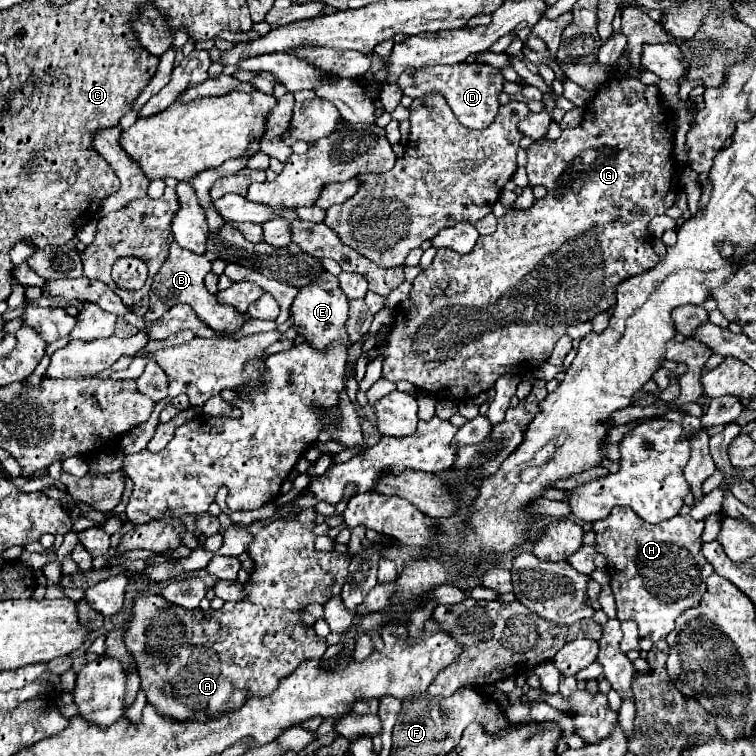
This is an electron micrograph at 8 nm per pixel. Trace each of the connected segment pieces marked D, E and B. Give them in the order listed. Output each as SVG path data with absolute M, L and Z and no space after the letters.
M457 63L457 65L435 65L423 67L419 71L403 71L399 75L399 87L403 95L415 99L427 93L441 93L461 125L469 129L485 129L493 123L499 111L499 95L503 93L503 71L487 63Z
M325 271L315 283L299 289L297 299L303 299L303 301L293 301L291 319L293 319L293 325L297 327L297 333L305 335L305 339L313 347L323 349L329 341L341 341L351 345L347 339L347 333L343 331L343 323L347 319L347 297L343 295L339 279L335 275Z
M171 243L169 247L169 257L163 263L163 267L159 269L159 273L153 279L151 291L149 291L149 311L143 315L143 319L155 321L159 319L165 311L169 311L169 307L173 307L175 303L187 303L193 307L193 311L197 313L197 317L211 327L217 335L225 337L225 339L233 339L237 335L237 331L251 319L247 313L237 311L231 305L223 305L219 303L217 295L209 293L205 289L203 277L207 275L207 271L211 271L211 257L207 255L195 255L191 251L181 249L177 243Z

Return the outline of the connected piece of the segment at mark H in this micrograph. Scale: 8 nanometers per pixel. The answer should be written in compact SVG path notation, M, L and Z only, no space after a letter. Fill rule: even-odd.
M613 507L611 513L605 519L599 519L593 523L593 529L597 531L597 549L607 557L607 571L611 575L611 591L615 595L617 603L617 619L633 619L639 625L639 637L661 641L667 639L667 635L675 629L677 617L691 609L699 607L699 601L703 593L707 591L705 579L713 573L713 567L703 559L699 547L701 547L701 533L703 533L703 521L695 521L691 515L687 517L671 517L661 523L647 523L639 515L635 515L629 507Z

